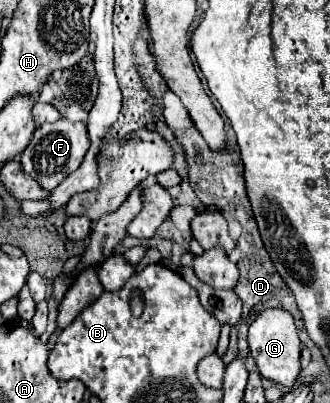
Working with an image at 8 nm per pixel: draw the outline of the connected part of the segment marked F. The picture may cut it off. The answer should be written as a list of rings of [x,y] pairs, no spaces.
[[[62,118],[54,124],[36,128],[34,138],[22,152],[20,162],[22,162],[24,172],[32,176],[36,182],[40,182],[44,190],[54,190],[54,186],[58,186],[62,178],[66,178],[66,174],[74,172],[82,164],[88,148],[90,148],[90,138],[88,138],[84,122],[70,122]]]

